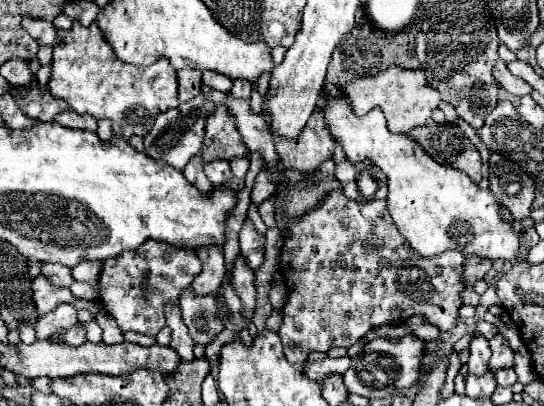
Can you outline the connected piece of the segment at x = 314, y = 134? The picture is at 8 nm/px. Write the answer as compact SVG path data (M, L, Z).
M315 110L295 140L275 136L275 150L281 158L281 166L297 170L301 174L311 174L333 156L335 142L329 138L329 130L323 122L321 110Z

